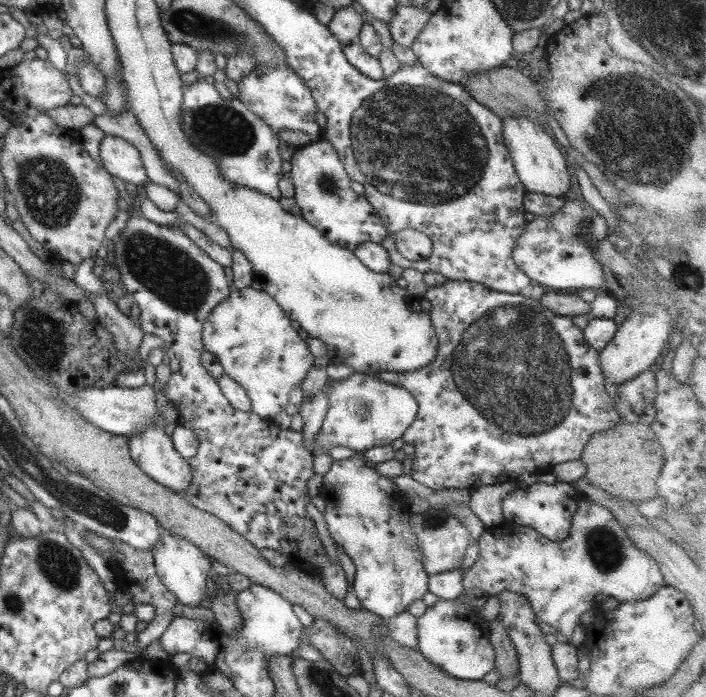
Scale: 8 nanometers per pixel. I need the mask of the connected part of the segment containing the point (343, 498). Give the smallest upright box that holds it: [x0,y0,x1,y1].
[319,451,428,619]

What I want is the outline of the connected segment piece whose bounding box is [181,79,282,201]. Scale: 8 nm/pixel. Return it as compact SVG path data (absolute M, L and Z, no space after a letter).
M209 79L183 85L181 118L181 128L189 142L203 154L216 160L225 180L266 194L276 201L281 197L278 182L282 177L282 160L277 153L278 136L239 99L220 97Z

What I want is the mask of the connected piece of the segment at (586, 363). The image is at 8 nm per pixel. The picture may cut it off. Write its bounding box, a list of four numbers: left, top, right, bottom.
[371,280,621,492]

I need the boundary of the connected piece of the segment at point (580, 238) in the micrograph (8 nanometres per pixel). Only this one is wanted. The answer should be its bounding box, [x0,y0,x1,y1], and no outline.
[512,201,610,291]

